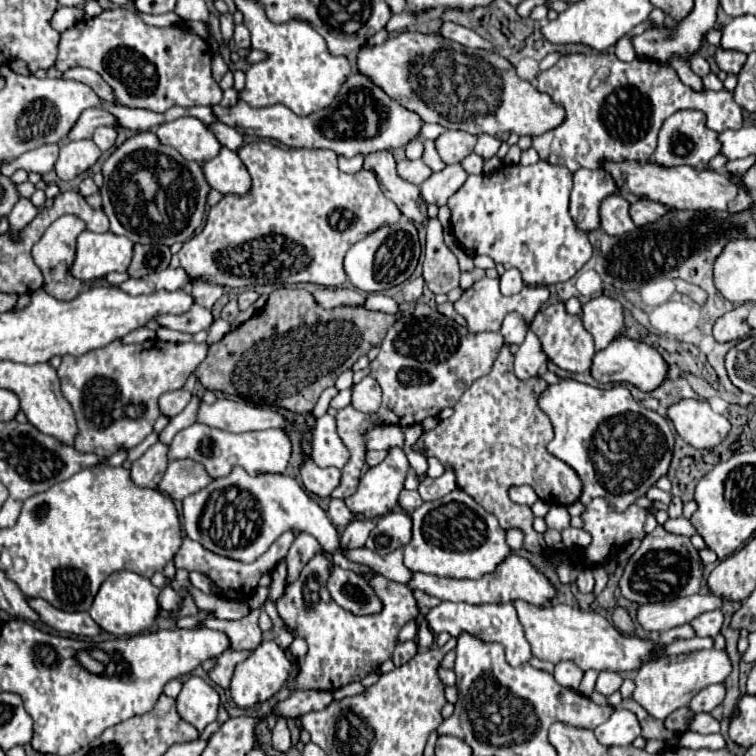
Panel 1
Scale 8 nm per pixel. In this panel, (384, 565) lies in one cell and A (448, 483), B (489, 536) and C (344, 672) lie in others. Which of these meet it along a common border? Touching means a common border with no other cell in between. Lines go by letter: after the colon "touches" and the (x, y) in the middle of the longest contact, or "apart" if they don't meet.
A: apart
B: touches (403, 561)
C: touches (391, 580)

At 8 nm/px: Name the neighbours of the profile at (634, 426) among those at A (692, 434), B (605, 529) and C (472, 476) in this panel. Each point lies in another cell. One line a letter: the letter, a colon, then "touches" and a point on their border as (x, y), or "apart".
A: touches (669, 421)
B: touches (610, 503)
C: touches (553, 438)

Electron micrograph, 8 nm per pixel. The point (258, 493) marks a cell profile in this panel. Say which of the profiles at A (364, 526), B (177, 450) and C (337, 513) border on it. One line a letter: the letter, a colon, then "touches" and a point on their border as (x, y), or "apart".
A: touches (338, 541)
B: touches (248, 472)
C: touches (332, 521)

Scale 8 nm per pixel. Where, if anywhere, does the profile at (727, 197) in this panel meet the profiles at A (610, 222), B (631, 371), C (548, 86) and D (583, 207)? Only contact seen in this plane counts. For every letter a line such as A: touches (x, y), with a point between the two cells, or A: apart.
A: touches (622, 197)
B: apart
C: touches (622, 159)
D: touches (610, 177)

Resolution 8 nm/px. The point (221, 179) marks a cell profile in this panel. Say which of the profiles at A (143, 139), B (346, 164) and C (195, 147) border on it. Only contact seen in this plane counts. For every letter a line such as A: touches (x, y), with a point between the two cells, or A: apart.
A: touches (204, 177)
B: apart
C: touches (212, 157)

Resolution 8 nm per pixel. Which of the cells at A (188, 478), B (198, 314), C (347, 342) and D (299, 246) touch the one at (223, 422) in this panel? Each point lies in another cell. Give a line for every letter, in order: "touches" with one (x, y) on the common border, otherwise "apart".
A: apart
B: apart
C: touches (246, 401)
D: apart

